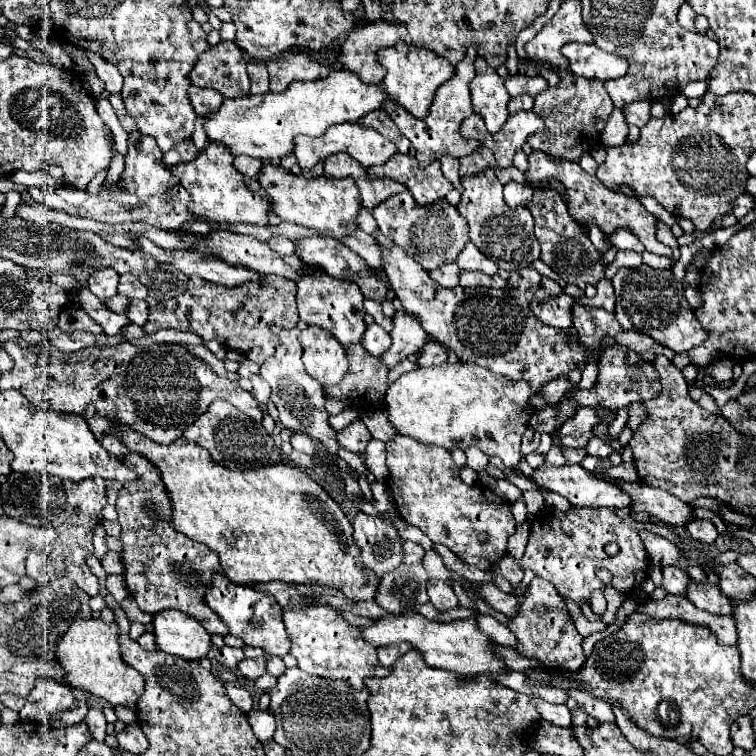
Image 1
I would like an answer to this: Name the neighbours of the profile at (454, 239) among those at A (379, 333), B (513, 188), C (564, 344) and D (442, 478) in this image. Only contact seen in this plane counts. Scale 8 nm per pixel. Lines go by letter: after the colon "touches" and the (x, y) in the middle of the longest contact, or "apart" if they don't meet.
A: apart
B: apart
C: touches (403, 249)
D: apart

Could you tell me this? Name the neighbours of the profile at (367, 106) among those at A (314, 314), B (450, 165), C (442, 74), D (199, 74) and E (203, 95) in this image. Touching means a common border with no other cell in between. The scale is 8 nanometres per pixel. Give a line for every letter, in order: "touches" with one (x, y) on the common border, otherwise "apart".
A: apart
B: apart
C: touches (385, 91)
D: touches (238, 97)
E: touches (216, 109)

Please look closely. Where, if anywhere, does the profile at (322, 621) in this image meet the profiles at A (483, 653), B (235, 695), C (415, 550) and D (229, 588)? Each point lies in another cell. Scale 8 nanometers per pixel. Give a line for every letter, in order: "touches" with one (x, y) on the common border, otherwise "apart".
A: touches (367, 640)
B: apart
C: apart
D: touches (286, 631)

